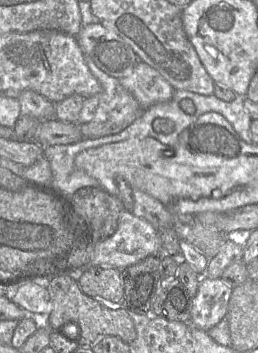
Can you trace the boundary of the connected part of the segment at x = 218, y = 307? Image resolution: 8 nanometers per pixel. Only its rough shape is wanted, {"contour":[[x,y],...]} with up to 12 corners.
{"contour":[[201,276],[189,324],[208,331],[227,315],[233,291]]}

